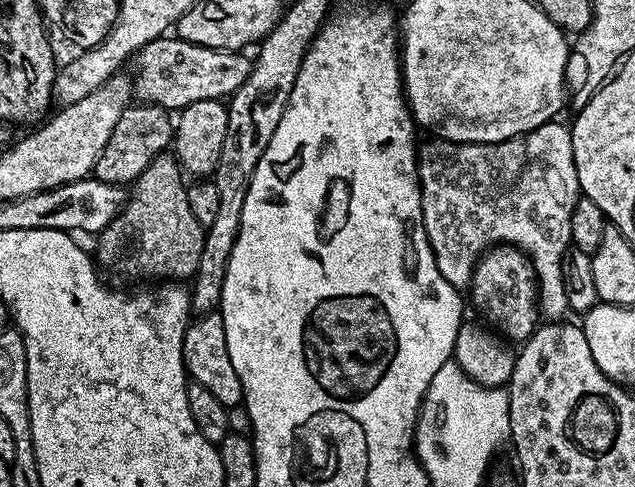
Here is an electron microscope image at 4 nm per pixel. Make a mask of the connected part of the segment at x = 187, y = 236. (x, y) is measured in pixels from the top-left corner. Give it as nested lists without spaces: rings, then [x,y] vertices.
[[[161,155],[155,157],[154,160],[146,167],[146,171],[142,171],[142,175],[138,180],[133,181],[130,186],[130,196],[125,200],[124,207],[118,216],[106,226],[98,235],[100,241],[94,248],[94,257],[98,262],[99,268],[113,269],[120,277],[152,277],[148,279],[171,279],[173,282],[180,283],[185,279],[191,279],[196,276],[196,268],[198,267],[198,259],[202,259],[202,243],[204,242],[205,226],[198,223],[198,219],[194,219],[194,211],[190,211],[190,199],[188,198],[188,185],[186,184],[185,174],[182,172],[180,162],[172,155]]]

